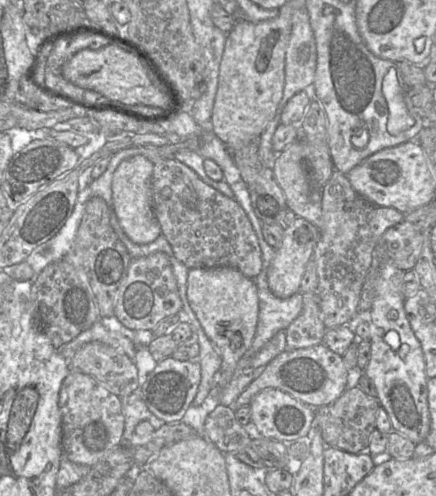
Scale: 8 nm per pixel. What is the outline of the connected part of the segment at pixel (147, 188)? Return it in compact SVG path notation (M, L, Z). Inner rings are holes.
M135 155L123 160L112 178L112 202L119 224L127 237L139 245L149 244L162 235L152 207L151 180L154 166L145 156Z

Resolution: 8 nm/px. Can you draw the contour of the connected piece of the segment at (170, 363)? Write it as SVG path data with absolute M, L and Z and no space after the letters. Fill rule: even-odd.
M166 358L159 361L140 385L140 397L149 411L157 418L167 422L180 422L186 410L192 405L201 381L200 363L196 361L178 361Z

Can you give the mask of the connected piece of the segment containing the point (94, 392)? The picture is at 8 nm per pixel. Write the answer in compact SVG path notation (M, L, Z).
M70 370L62 382L58 401L62 419L63 455L73 463L92 467L121 445L124 434L121 402L120 397L93 377Z

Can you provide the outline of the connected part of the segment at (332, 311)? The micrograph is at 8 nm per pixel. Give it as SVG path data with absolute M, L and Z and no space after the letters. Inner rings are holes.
M337 169L321 191L321 208L321 238L313 254L318 276L316 295L324 325L332 329L347 324L358 312L361 290L373 264L373 251L382 235L404 220L405 213L363 198L353 189L346 174Z

